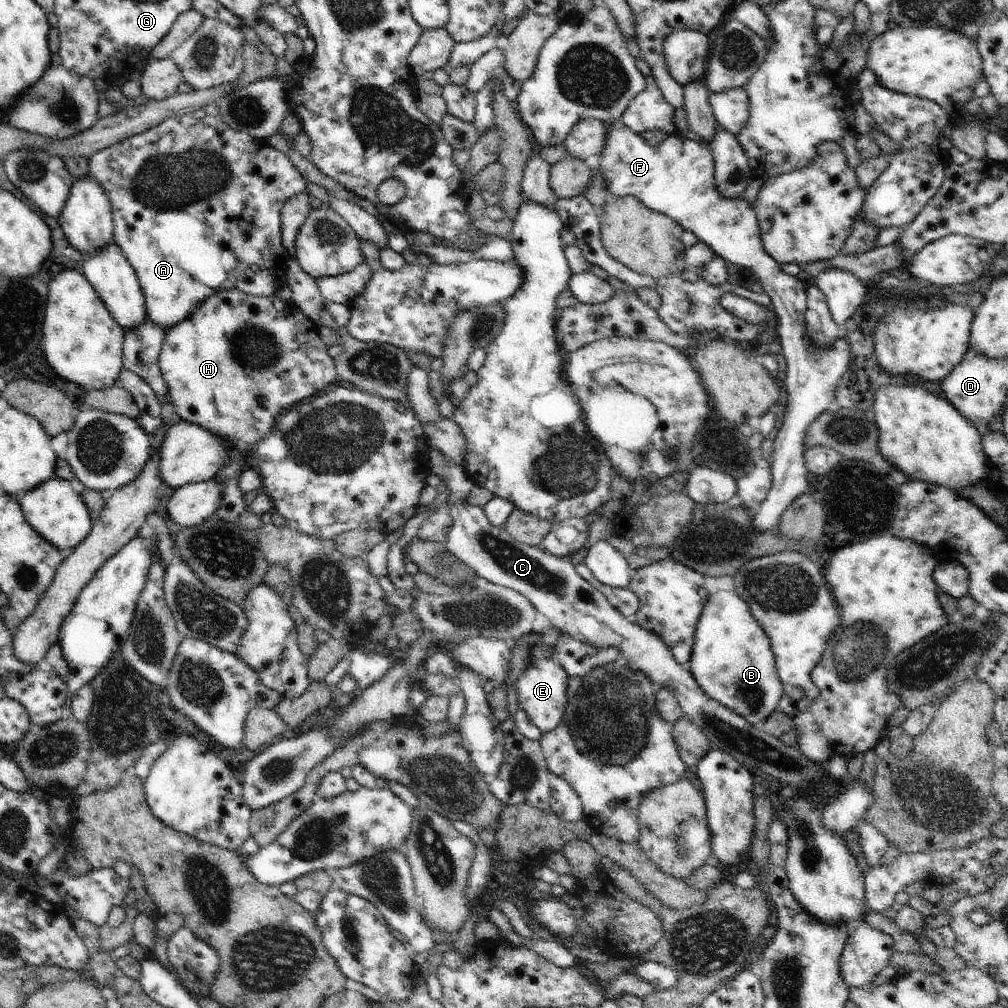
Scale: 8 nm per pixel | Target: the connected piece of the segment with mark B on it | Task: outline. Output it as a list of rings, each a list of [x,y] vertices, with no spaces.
[[[728,590],[709,595],[694,632],[693,646],[687,667],[704,694],[730,708],[748,724],[760,728],[778,709],[783,686],[775,667],[770,638],[750,614],[748,604],[736,592]]]

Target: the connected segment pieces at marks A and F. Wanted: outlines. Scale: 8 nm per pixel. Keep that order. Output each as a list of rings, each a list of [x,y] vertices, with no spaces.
[[[184,113],[164,120],[143,133],[138,133],[123,141],[93,154],[88,158],[89,175],[104,188],[112,207],[113,236],[118,248],[122,250],[130,266],[134,268],[138,277],[142,294],[145,298],[146,316],[150,322],[158,324],[164,334],[176,324],[188,320],[200,306],[214,293],[220,290],[241,290],[246,294],[257,297],[274,296],[278,290],[288,285],[287,270],[291,255],[284,248],[281,237],[281,210],[292,196],[304,194],[308,188],[308,181],[292,165],[286,153],[278,151],[268,145],[267,140],[258,140],[250,134],[238,132],[230,128],[218,116],[204,115],[196,119],[192,113]]]
[[[618,120],[618,122],[613,122],[608,126],[606,146],[604,146],[604,150],[602,150],[602,154],[599,154],[599,157],[600,164],[598,164],[597,170],[604,176],[606,188],[611,193],[612,199],[628,195],[636,196],[650,210],[670,216],[678,224],[681,224],[684,230],[692,232],[699,241],[708,244],[716,255],[721,256],[728,262],[732,262],[732,264],[752,270],[755,280],[759,281],[763,292],[771,298],[773,310],[778,319],[777,334],[779,335],[779,340],[776,344],[775,352],[779,358],[784,358],[786,362],[785,387],[788,392],[788,400],[782,428],[778,431],[773,442],[772,452],[767,454],[768,458],[772,460],[771,489],[766,495],[766,500],[760,504],[758,512],[752,516],[752,526],[754,526],[756,534],[758,532],[762,534],[762,532],[768,532],[768,530],[777,528],[782,514],[786,512],[788,506],[801,494],[806,493],[806,488],[808,488],[810,473],[806,470],[804,454],[808,448],[804,442],[804,436],[806,436],[806,430],[811,428],[812,422],[818,416],[834,408],[836,386],[838,386],[839,380],[846,372],[848,364],[850,364],[852,354],[850,352],[850,344],[848,344],[848,340],[843,334],[842,338],[838,338],[834,342],[832,348],[818,348],[806,336],[805,312],[807,309],[807,294],[803,284],[805,278],[785,273],[781,265],[764,250],[760,236],[760,226],[753,206],[750,206],[744,198],[730,200],[730,198],[726,198],[718,192],[714,178],[714,157],[707,145],[702,144],[700,141],[688,139],[686,135],[677,132],[676,134],[668,135],[660,144],[653,147],[642,136],[634,134],[631,128],[624,126],[622,121]]]

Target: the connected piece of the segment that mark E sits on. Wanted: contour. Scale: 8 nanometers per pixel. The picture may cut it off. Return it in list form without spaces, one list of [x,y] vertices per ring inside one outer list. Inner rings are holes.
[[[544,657],[544,660],[535,660],[514,685],[519,708],[526,711],[530,722],[536,725],[542,733],[552,732],[566,712],[569,701],[566,699],[569,674],[554,659]]]

